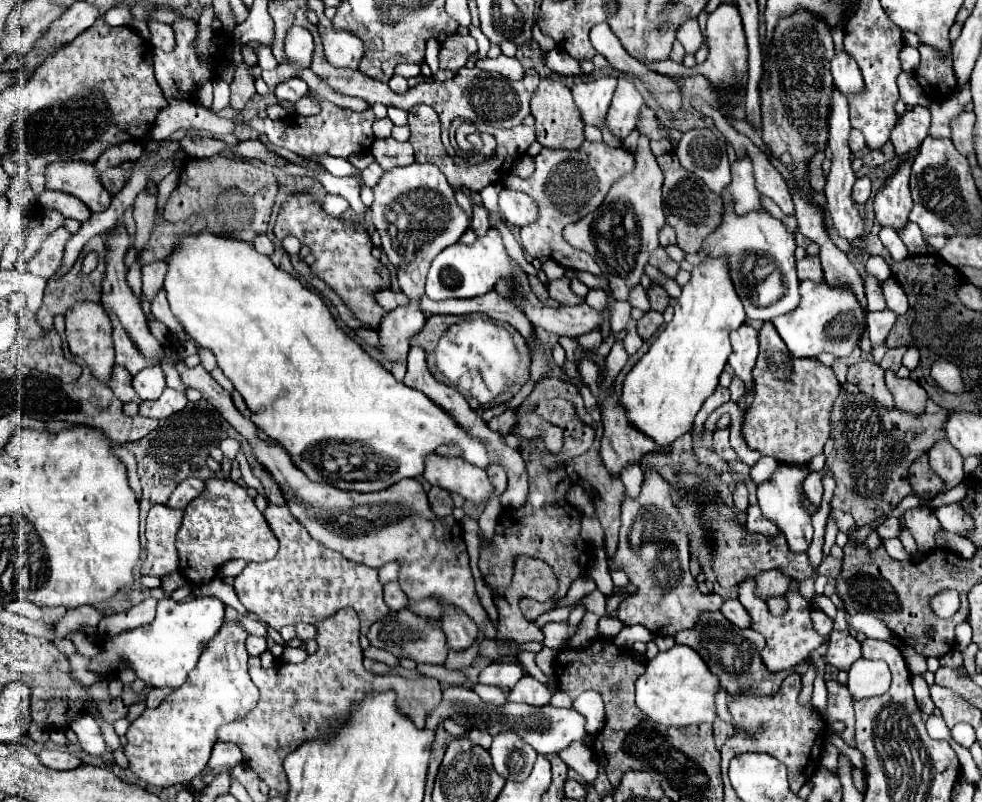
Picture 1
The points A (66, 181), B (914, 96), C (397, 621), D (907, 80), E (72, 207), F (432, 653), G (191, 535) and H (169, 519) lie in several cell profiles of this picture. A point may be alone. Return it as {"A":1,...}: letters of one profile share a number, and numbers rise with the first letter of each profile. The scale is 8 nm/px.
{"A":1,"B":2,"C":3,"D":2,"E":4,"F":3,"G":5,"H":6}

